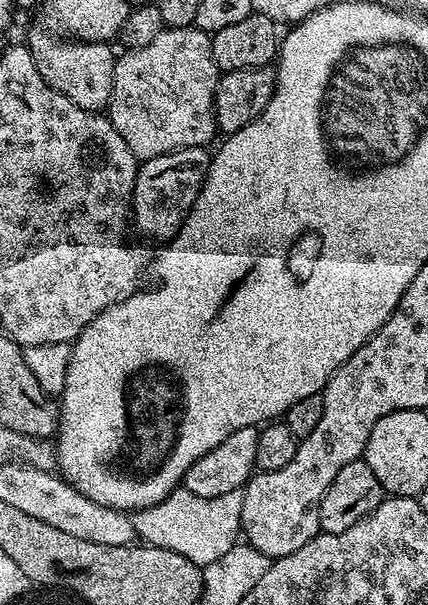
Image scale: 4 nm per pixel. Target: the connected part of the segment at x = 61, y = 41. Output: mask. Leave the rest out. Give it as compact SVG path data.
M33 29L29 33L27 48L35 59L35 71L59 95L67 95L71 103L89 113L108 110L113 82L113 45L103 41L74 41L45 29Z

